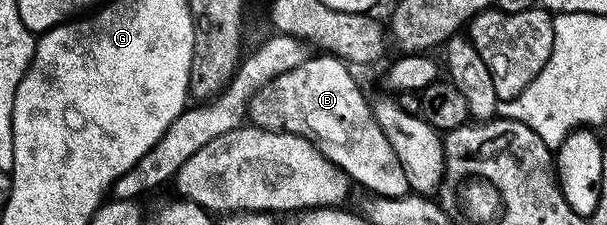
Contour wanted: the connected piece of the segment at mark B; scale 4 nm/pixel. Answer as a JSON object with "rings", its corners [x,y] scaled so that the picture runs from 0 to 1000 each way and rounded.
{"rings":[[[524,236],[486,311],[456,333],[412,436],[409,529],[420,564],[443,582],[473,582],[483,600],[502,600],[529,644],[530,693],[547,716],[585,818],[605,831],[616,876],[661,884],[675,849],[672,787],[659,751],[639,609],[616,533],[611,462],[603,458],[583,333],[565,267],[542,240]]]}

